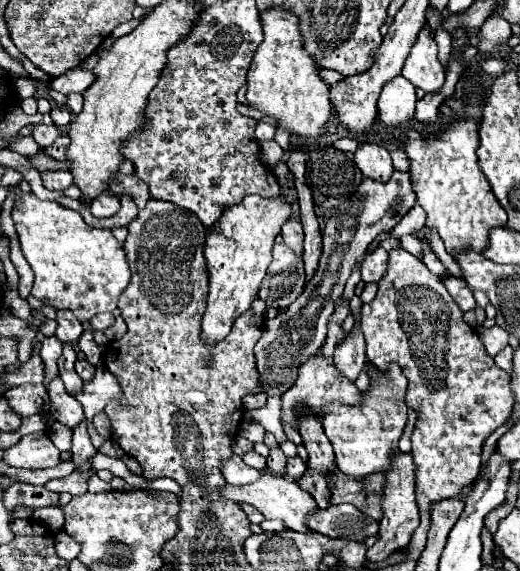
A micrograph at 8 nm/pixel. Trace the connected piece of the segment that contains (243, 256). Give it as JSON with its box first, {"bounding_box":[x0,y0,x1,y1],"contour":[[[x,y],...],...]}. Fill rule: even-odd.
{"bounding_box":[202,194,292,344],"contour":[[[258,194],[246,196],[238,206],[226,208],[214,228],[210,228],[206,238],[206,262],[210,274],[210,294],[206,314],[202,318],[202,340],[206,344],[216,344],[224,340],[234,320],[250,308],[254,294],[260,288],[266,268],[272,260],[274,238],[280,234],[282,224],[292,216],[292,206],[284,196],[260,198]]]}

